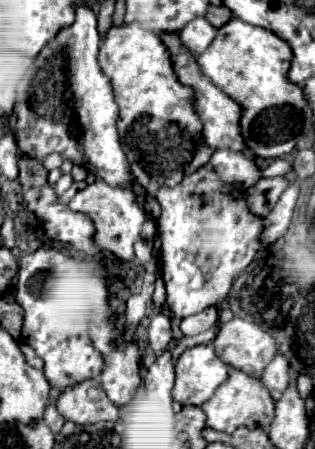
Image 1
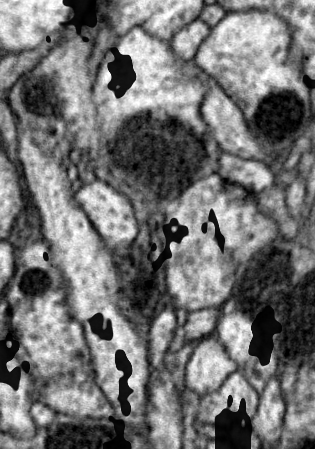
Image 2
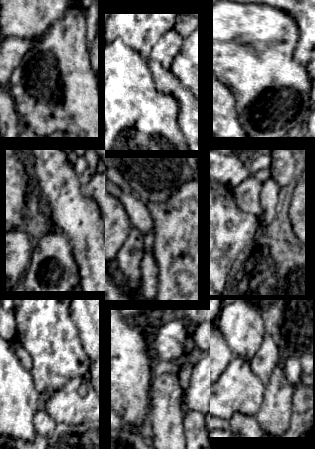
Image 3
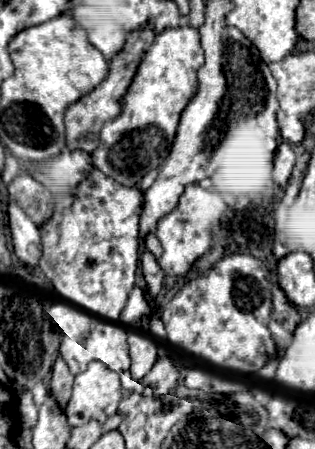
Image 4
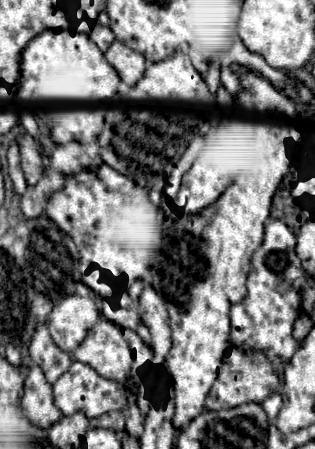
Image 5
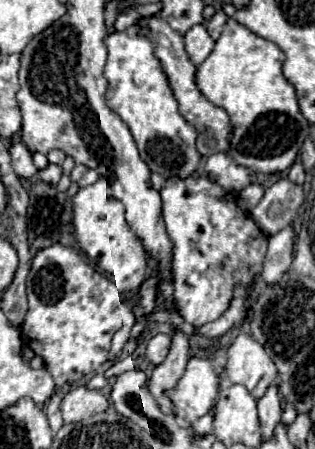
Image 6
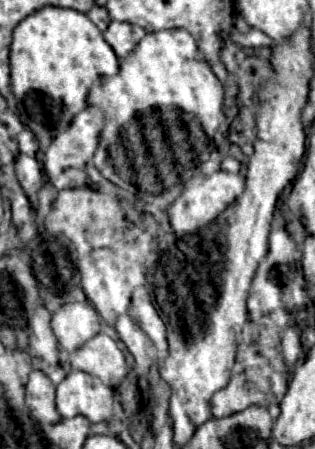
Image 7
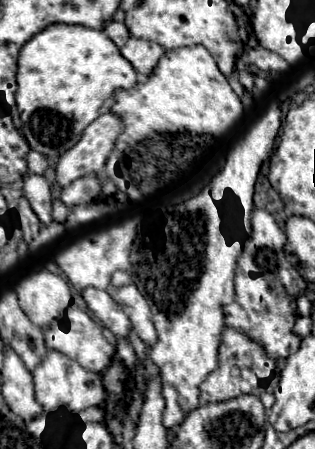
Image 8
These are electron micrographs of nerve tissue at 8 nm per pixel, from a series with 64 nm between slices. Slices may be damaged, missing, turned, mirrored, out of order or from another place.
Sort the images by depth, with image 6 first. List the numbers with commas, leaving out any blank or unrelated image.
6, 4, 1, 3, 2, 5, 8, 7

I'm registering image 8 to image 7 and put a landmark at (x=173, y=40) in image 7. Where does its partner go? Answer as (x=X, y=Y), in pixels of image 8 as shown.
(x=193, y=57)

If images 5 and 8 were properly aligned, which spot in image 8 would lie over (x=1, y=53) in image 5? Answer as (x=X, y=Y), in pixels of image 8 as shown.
(x=5, y=49)

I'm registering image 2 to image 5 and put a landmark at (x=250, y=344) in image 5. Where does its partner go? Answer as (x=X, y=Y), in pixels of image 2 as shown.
(x=62, y=357)

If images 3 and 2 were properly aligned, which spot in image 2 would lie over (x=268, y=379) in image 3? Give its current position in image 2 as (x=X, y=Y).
(x=264, y=395)

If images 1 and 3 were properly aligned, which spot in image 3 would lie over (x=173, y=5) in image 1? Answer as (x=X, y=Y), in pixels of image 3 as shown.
(x=148, y=19)

